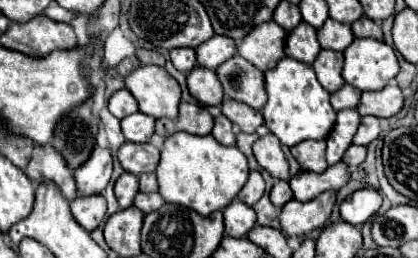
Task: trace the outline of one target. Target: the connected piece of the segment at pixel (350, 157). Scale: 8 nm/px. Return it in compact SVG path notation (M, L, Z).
M350 145L350 149L346 149L346 153L344 153L344 157L342 157L342 161L344 161L350 169L358 167L364 159L366 159L366 147L360 147L360 145Z

